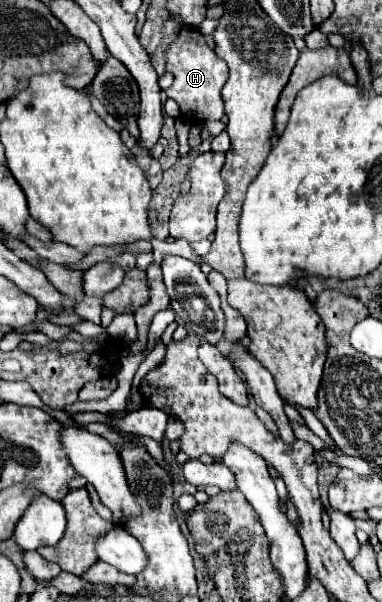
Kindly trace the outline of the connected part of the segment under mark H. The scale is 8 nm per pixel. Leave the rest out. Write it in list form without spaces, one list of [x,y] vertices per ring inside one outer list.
[[[182,28],[178,40],[166,52],[166,70],[174,76],[174,84],[166,90],[166,96],[180,104],[180,112],[188,122],[220,120],[224,116],[224,100],[220,92],[228,80],[228,66],[216,56],[196,28]]]

